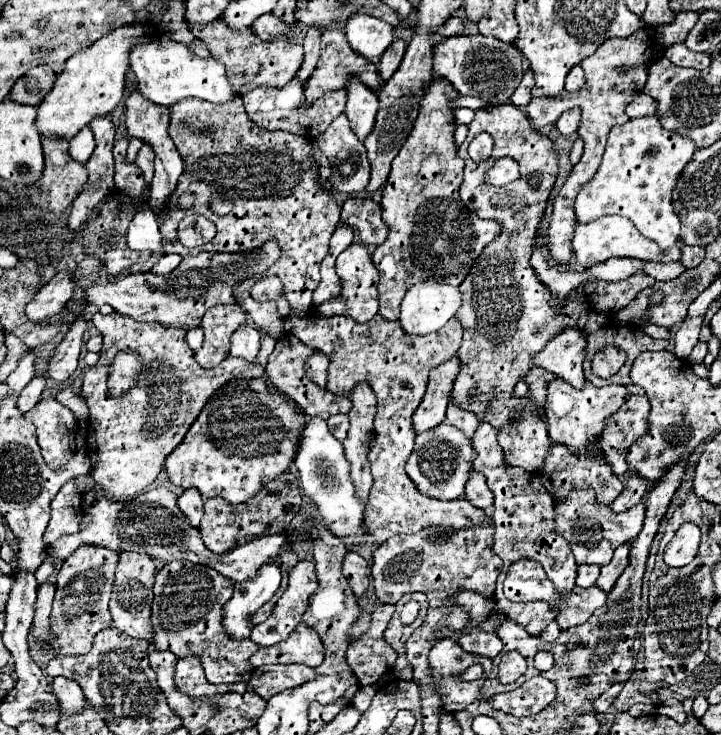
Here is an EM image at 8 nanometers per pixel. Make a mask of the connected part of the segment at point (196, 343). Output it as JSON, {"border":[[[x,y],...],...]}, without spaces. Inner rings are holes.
{"border":[[[192,328],[186,332],[186,340],[188,340],[188,346],[196,352],[202,348],[202,342],[204,342],[204,334],[202,334],[202,328]]]}

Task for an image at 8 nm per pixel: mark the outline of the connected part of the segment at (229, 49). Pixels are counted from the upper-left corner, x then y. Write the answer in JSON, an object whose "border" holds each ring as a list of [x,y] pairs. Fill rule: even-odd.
{"border":[[[216,18],[214,22],[200,26],[188,22],[190,32],[206,42],[208,50],[216,60],[220,60],[226,66],[226,76],[228,82],[232,84],[234,92],[246,94],[248,90],[254,90],[256,86],[284,86],[294,78],[294,74],[302,66],[302,46],[292,44],[284,36],[274,36],[272,40],[262,40],[258,38],[250,28],[244,30],[232,30],[222,18]]]}

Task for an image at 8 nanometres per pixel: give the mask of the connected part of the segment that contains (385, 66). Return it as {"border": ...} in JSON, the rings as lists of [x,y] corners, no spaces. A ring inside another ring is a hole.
{"border":[[[394,40],[394,44],[382,54],[380,64],[378,64],[378,72],[380,72],[380,78],[384,82],[398,70],[398,66],[402,62],[402,56],[404,56],[404,50],[406,50],[406,42],[404,40]]]}

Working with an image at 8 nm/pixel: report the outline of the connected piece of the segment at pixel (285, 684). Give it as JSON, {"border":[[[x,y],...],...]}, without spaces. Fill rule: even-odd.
{"border":[[[272,664],[272,666],[256,668],[252,672],[248,688],[254,690],[264,700],[268,700],[278,692],[296,688],[312,678],[316,678],[316,674],[312,674],[312,668],[300,664]]]}

